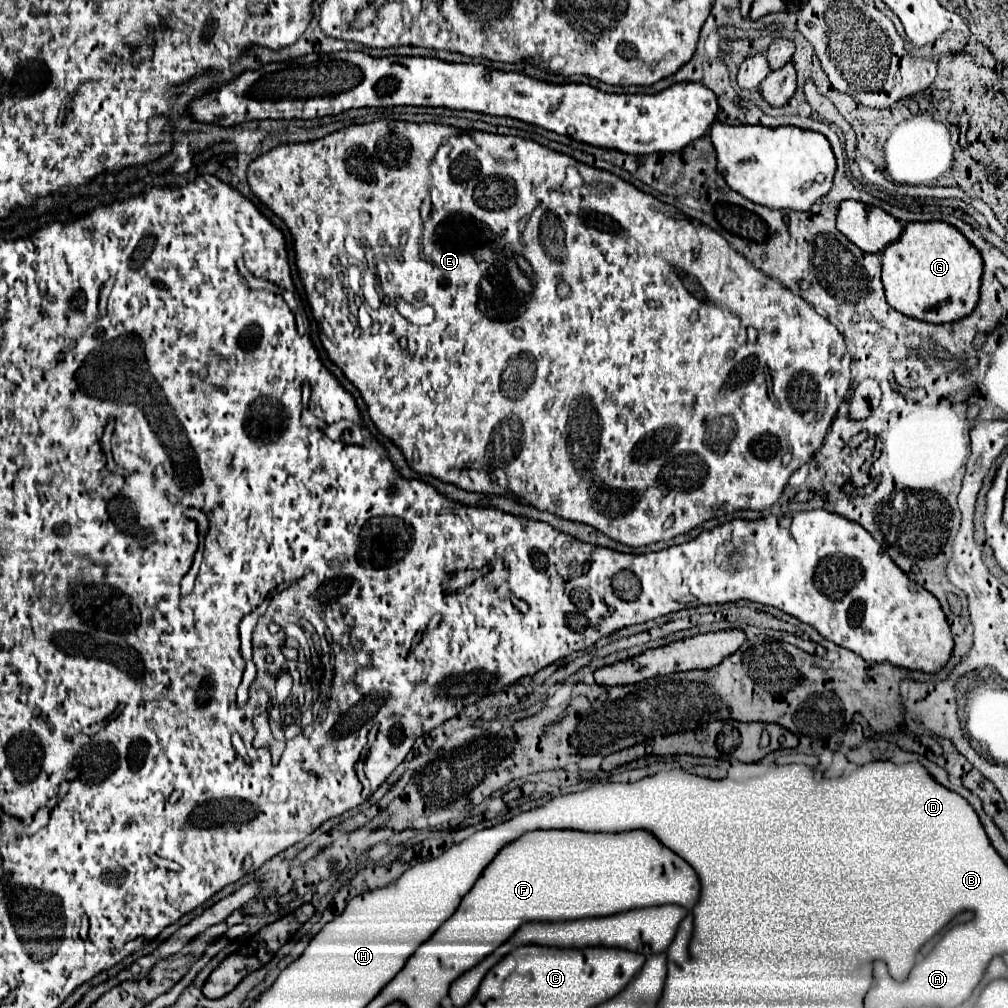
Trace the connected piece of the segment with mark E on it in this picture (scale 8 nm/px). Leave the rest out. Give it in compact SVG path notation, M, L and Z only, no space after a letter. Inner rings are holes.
M378 120L346 126L314 142L280 144L270 152L260 154L248 166L248 184L252 192L290 228L296 250L296 266L306 288L308 302L314 310L324 310L326 306L326 298L316 292L314 282L316 278L336 280L336 268L332 266L332 258L342 256L344 238L348 234L352 234L358 242L364 242L366 246L374 246L376 264L384 264L388 276L392 276L392 298L402 296L402 300L414 306L430 304L436 310L436 318L428 326L414 326L398 312L394 312L392 342L382 344L382 348L370 342L370 346L364 346L360 350L360 346L356 346L356 338L350 336L350 330L338 328L334 334L338 346L334 346L332 340L326 336L322 338L322 344L330 360L340 366L346 378L360 390L368 406L370 418L374 420L378 430L404 450L404 456L410 466L420 474L432 474L464 490L498 496L512 494L524 504L532 504L540 510L554 512L568 520L586 522L610 536L612 540L638 548L652 542L670 540L678 534L690 532L694 526L710 518L730 514L734 510L766 510L776 504L792 472L806 464L814 456L814 452L820 450L824 436L840 408L840 402L848 394L852 380L852 358L846 350L844 336L806 300L792 294L774 278L768 278L764 272L756 270L742 254L732 250L728 242L710 226L704 226L700 222L692 224L692 218L688 218L676 206L664 204L652 194L638 190L630 182L606 170L596 170L584 162L574 160L572 156L540 146L534 140L526 140L520 136L500 136L482 130L462 130L434 122L416 124ZM566 166L578 168L584 180L580 188L562 188ZM356 212L368 212L370 222L360 224L356 220ZM482 228L494 232L512 252L522 252L520 256L526 258L526 262L534 270L536 284L532 288L532 296L528 296L524 304L516 304L518 312L514 316L510 314L510 318L502 318L502 306L492 304L490 300L482 300L480 294L480 284L484 284L484 290L500 290L500 296L518 296L518 288L510 284L508 268L500 260L498 264L494 264L494 252L482 246ZM380 232L386 234L386 240L382 244L378 242ZM404 232L408 234L408 240L402 244L400 236ZM562 282L570 286L568 298L562 298L558 294L558 286ZM750 326L756 328L756 342L748 338Z

